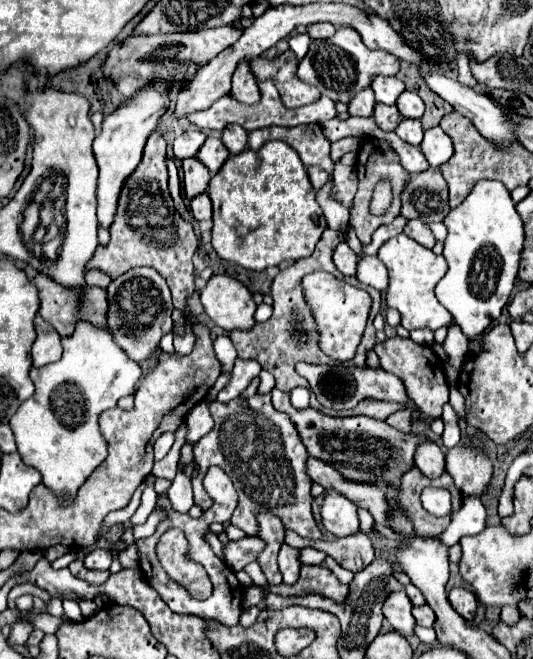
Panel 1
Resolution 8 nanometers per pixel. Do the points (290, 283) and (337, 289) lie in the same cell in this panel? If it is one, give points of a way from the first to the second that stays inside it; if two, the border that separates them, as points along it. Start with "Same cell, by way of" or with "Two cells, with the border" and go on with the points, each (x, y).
Two cells, with the border (318, 342), (317, 324), (308, 301), (305, 299), (301, 281), (304, 279), (304, 276), (315, 271), (326, 271), (333, 274), (336, 278), (344, 280)

